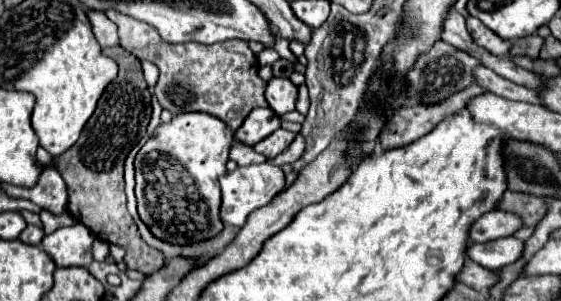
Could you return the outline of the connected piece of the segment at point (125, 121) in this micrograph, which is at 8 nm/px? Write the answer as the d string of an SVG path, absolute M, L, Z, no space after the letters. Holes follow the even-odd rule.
M120 45L106 47L104 53L118 63L120 73L102 93L96 113L88 119L88 125L84 125L76 145L72 145L68 153L54 157L54 167L68 187L66 211L70 211L70 215L78 223L86 225L98 239L120 245L126 251L124 263L128 269L150 275L164 265L164 253L150 247L140 237L140 231L126 209L124 193L124 159L130 149L146 135L146 125L152 113L150 93L144 81L140 59L136 55L130 55ZM108 235L118 235L118 239L106 239Z

